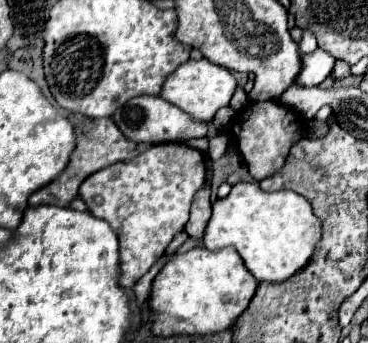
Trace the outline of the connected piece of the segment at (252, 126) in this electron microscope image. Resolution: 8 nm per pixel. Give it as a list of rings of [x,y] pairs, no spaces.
[[[257,101],[237,115],[233,123],[233,135],[251,177],[261,181],[283,167],[291,145],[301,139],[301,117],[279,101]]]

